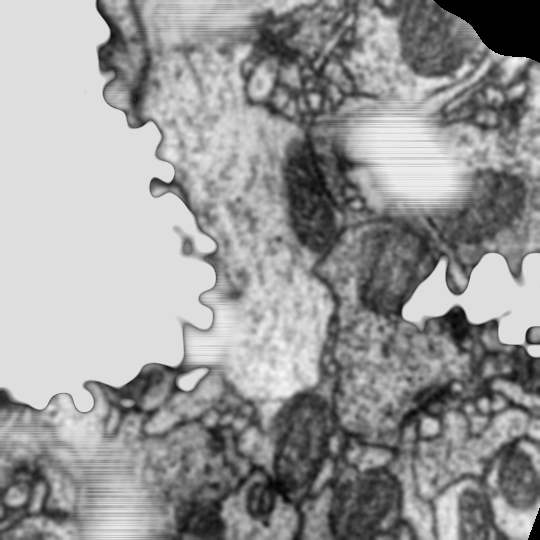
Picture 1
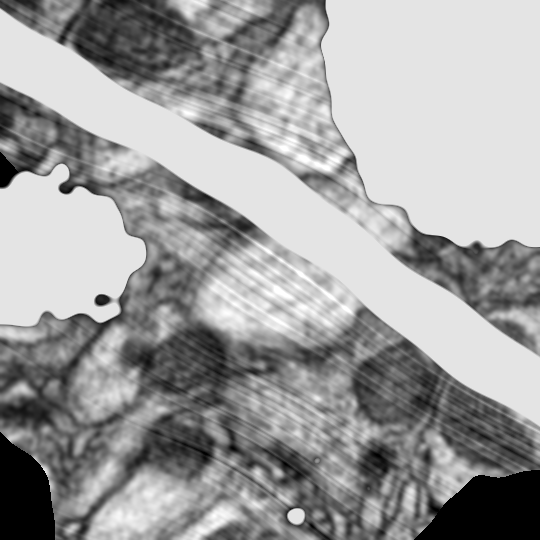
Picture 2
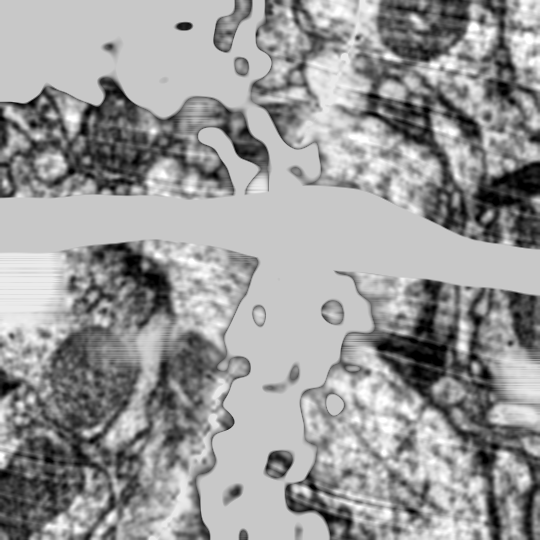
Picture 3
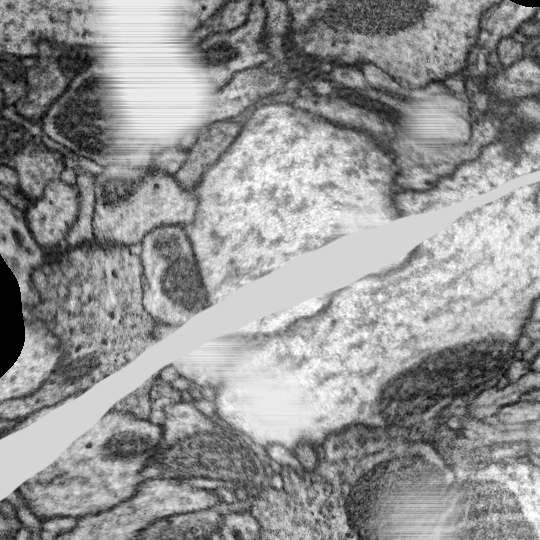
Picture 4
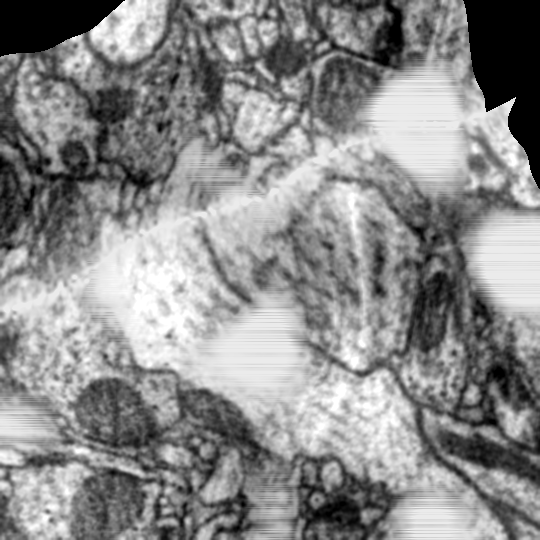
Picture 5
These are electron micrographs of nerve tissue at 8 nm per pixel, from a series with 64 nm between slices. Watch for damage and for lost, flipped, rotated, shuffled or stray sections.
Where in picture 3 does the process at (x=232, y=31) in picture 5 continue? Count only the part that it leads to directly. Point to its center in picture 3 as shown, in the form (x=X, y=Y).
(x=329, y=9)

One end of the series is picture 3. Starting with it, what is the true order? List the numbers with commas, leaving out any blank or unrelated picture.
3, 4, 2, 1, 5

